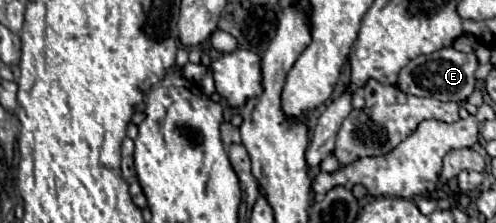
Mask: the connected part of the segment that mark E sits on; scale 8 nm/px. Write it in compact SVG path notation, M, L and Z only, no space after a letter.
M453 47L439 49L431 55L421 55L409 61L401 71L397 79L397 89L409 95L417 97L433 97L439 101L457 101L463 103L473 91L475 91L475 71L477 71L479 59L475 53L461 53Z

